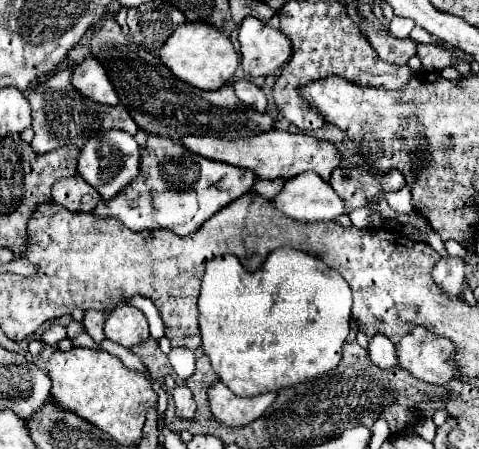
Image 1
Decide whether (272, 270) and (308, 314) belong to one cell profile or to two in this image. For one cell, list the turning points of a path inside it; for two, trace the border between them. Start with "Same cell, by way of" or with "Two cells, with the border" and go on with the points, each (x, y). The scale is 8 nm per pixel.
Same cell, by way of (295, 281)

